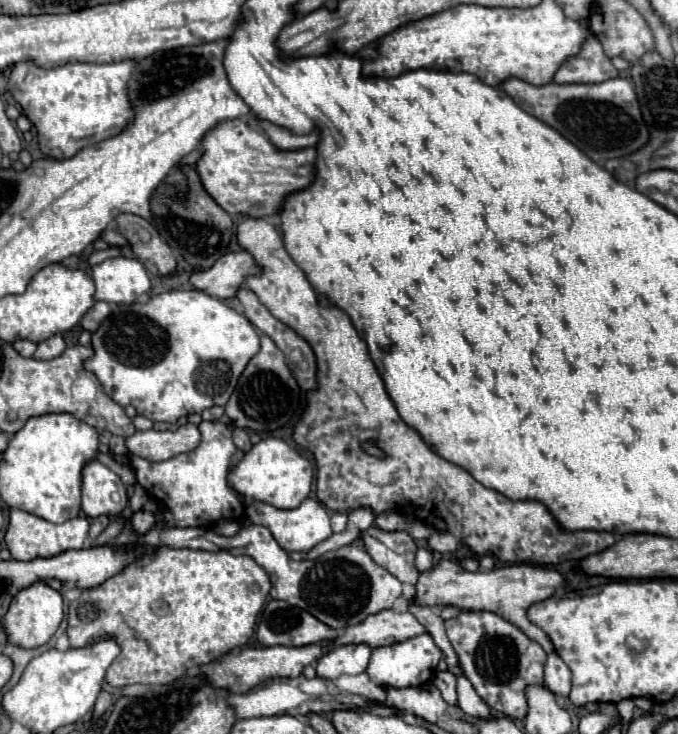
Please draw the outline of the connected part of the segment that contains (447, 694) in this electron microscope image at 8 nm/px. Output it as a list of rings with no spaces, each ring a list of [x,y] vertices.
[[[437,671],[433,679],[435,687],[441,691],[449,705],[457,705],[457,691],[455,691],[455,675],[449,671]]]

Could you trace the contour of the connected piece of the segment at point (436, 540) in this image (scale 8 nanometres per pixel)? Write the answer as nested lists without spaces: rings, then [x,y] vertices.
[[[435,531],[429,539],[427,539],[427,547],[431,551],[439,551],[439,553],[449,553],[449,551],[457,551],[463,547],[463,543],[459,539],[455,539],[449,533],[439,533]]]

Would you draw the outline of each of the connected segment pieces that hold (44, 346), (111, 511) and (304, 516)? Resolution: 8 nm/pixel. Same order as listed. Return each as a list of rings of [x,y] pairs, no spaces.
[[[53,335],[41,343],[37,343],[37,351],[35,351],[35,359],[53,359],[57,355],[61,355],[65,351],[65,341],[61,335]]]
[[[89,461],[81,471],[81,509],[87,517],[119,515],[127,505],[127,491],[119,475],[99,461]]]
[[[305,499],[297,509],[275,509],[267,503],[253,503],[247,507],[247,521],[255,523],[255,525],[265,525],[275,541],[285,549],[285,551],[311,551],[317,543],[325,541],[327,537],[331,537],[331,525],[329,525],[329,515],[325,511],[325,507],[319,501],[313,499]]]

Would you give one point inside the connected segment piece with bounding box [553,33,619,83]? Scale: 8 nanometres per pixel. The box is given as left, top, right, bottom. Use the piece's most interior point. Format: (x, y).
(591, 65)

